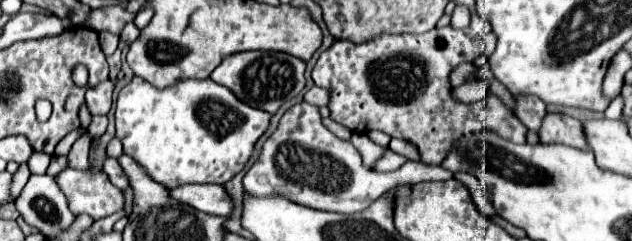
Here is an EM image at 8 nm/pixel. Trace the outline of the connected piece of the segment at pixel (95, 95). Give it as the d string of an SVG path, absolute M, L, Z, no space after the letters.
M108 79L86 91L86 107L88 107L90 115L104 115L110 111L112 89L114 89L114 83Z

